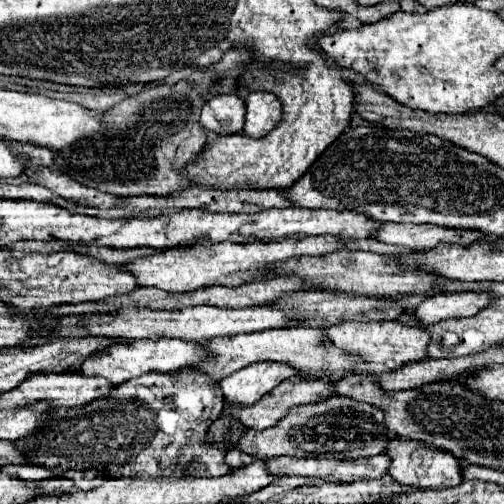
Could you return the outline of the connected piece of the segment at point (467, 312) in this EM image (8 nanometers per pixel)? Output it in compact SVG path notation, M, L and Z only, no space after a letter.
M463 291L463 293L441 293L435 297L425 299L417 309L415 317L423 325L431 325L445 319L461 319L461 317L473 317L483 307L489 307L489 303L495 299L495 295L487 295L487 291Z

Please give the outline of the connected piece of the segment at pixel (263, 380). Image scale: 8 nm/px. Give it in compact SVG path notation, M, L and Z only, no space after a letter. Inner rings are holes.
M261 361L253 363L221 381L221 389L227 403L241 403L251 405L261 395L277 387L283 379L289 379L293 375L303 375L301 371L295 371L287 363L275 363L275 361Z

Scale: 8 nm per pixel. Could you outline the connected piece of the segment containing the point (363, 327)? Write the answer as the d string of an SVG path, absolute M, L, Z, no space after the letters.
M343 321L339 325L325 329L323 339L327 339L327 343L331 345L337 345L339 349L355 351L355 355L359 355L359 367L355 367L353 373L395 371L405 363L427 359L425 349L429 345L429 335L423 327L405 327L399 321L381 321L381 323Z

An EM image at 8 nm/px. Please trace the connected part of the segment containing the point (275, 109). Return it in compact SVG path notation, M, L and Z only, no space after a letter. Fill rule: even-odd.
M251 91L245 99L247 103L247 121L245 121L245 135L261 139L271 129L277 127L281 121L281 101L267 91Z

